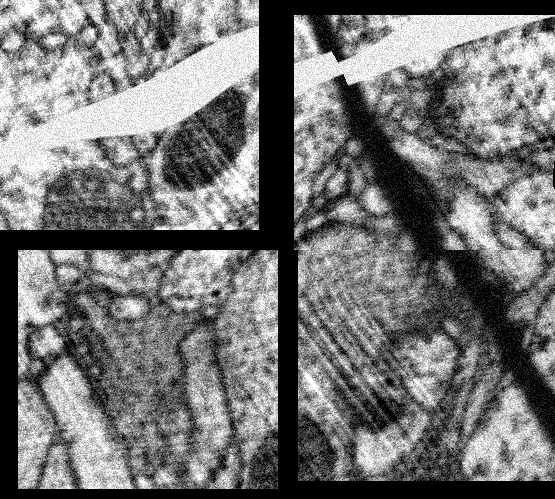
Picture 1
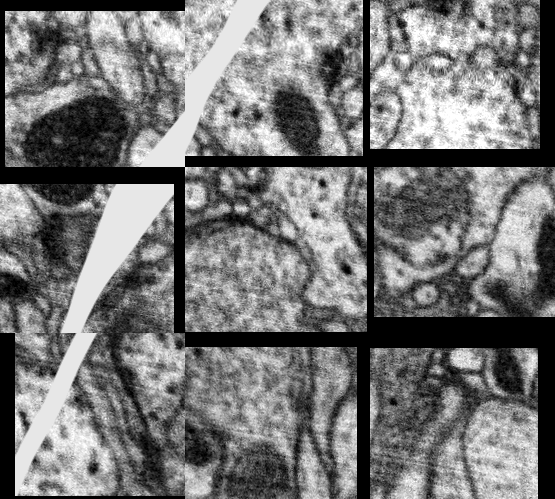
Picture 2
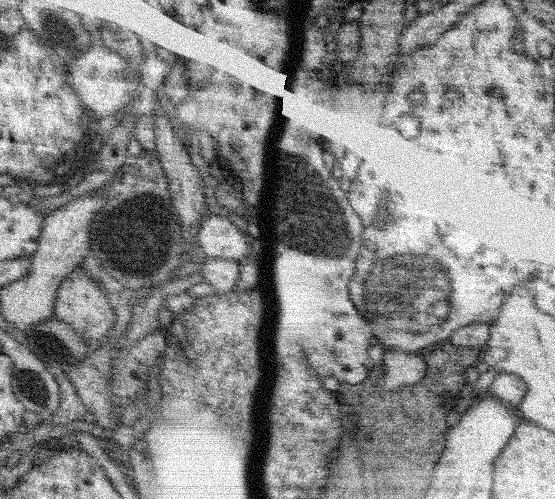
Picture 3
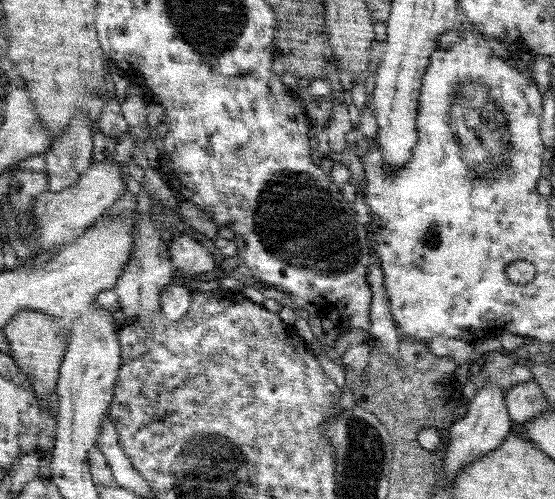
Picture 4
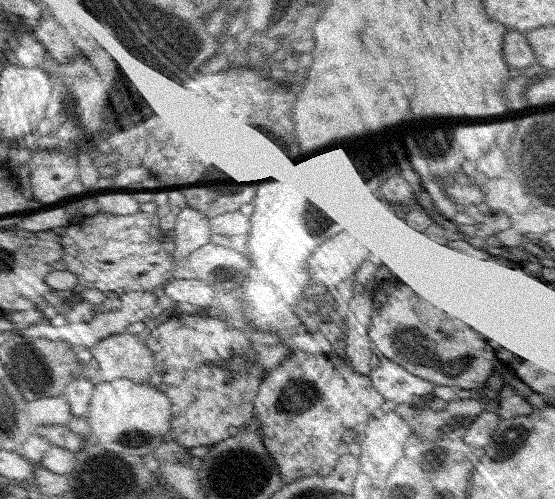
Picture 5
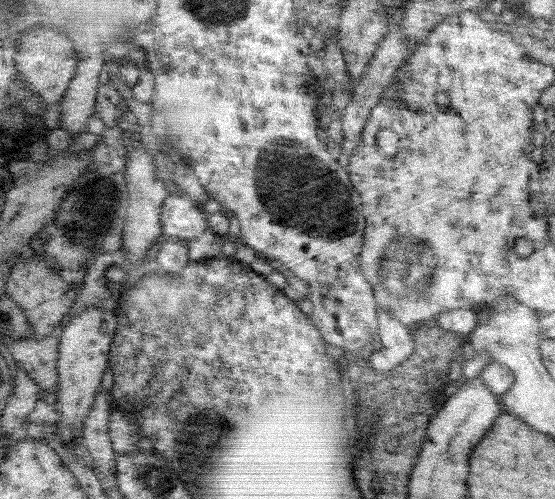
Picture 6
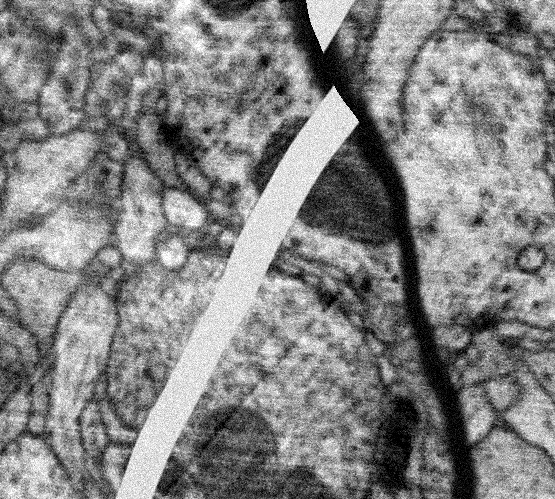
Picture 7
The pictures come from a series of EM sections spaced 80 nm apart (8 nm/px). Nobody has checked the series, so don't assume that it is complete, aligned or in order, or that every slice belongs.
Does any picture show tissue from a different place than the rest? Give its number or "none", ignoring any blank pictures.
5

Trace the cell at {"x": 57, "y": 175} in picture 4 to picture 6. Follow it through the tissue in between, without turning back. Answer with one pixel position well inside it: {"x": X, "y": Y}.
{"x": 78, "y": 106}

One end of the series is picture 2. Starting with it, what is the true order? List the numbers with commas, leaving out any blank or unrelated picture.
2, 1, 3, 6, 7, 4

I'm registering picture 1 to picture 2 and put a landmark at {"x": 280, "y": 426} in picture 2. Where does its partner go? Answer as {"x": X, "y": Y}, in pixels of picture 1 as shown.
{"x": 264, "y": 414}

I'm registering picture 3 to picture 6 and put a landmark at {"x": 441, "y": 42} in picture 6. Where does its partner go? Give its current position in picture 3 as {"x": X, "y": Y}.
{"x": 464, "y": 24}

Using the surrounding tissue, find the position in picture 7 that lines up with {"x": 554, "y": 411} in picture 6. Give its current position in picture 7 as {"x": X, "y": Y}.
{"x": 550, "y": 426}

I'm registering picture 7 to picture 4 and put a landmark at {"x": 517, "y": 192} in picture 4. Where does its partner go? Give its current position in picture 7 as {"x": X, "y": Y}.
{"x": 528, "y": 177}

